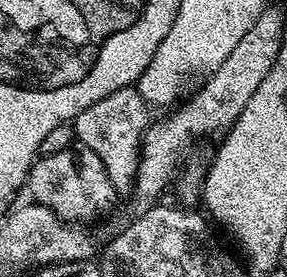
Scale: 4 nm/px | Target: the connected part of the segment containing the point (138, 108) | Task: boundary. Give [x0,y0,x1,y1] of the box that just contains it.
[72,87,152,194]

